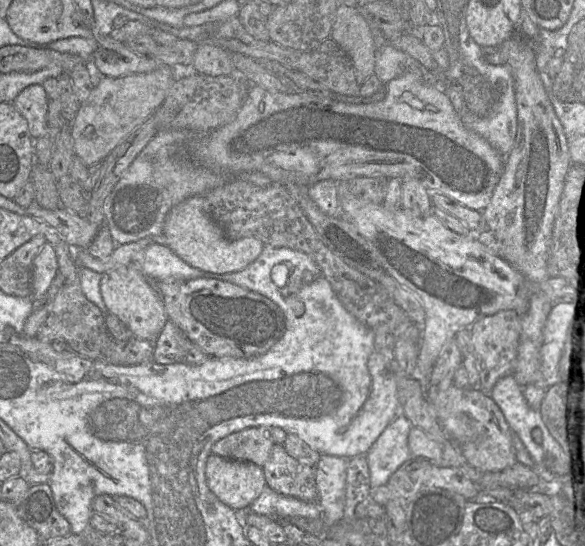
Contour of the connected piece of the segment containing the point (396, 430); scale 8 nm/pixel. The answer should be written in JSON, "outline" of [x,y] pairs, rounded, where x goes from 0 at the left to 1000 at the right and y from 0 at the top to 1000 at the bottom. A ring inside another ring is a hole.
{"outline":[[[682,755],[627,828],[634,892],[660,888],[668,870],[704,839],[697,817],[703,784],[699,767]]]}

